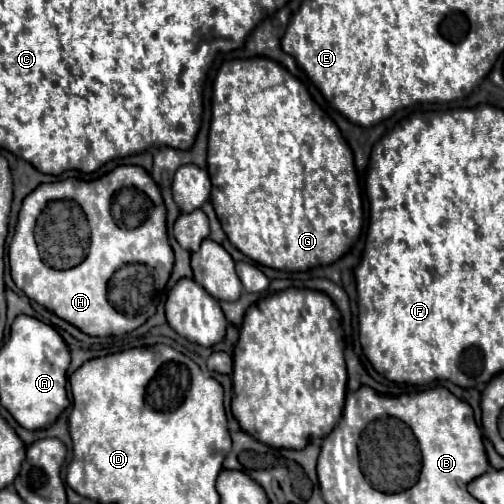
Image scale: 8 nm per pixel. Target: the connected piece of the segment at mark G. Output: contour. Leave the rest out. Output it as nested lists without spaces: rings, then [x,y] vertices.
[[[268,59],[226,61],[214,81],[212,125],[208,141],[212,205],[230,243],[260,265],[284,271],[306,271],[340,259],[362,229],[362,197],[352,149],[336,123],[314,103],[301,81]]]

